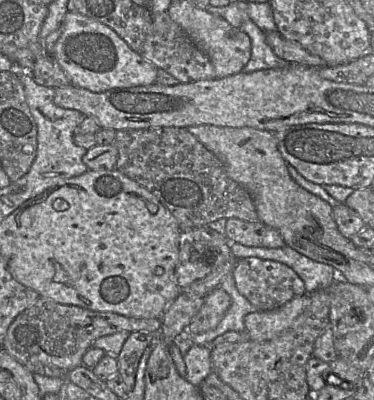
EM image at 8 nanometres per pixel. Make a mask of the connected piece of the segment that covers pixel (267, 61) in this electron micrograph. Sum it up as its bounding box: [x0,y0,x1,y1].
[240,20,289,73]

